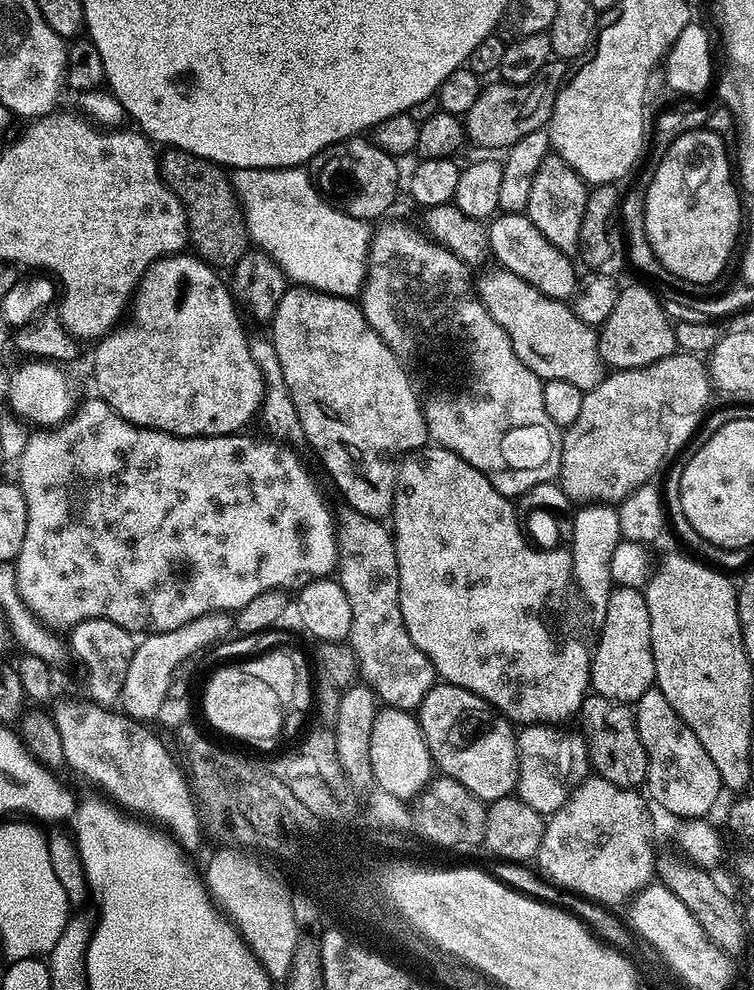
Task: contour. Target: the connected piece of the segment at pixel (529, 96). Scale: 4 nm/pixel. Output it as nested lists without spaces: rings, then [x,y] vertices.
[[[559,58],[549,60],[533,80],[521,84],[505,84],[495,82],[481,87],[478,100],[474,106],[462,117],[462,123],[467,139],[473,140],[480,148],[500,148],[507,150],[518,138],[526,138],[534,130],[544,128],[552,117],[556,96],[560,93],[560,86],[566,79],[565,61]]]

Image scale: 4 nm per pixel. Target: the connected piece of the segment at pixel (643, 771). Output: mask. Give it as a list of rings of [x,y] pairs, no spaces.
[[[589,694],[582,702],[578,720],[584,723],[582,735],[588,746],[591,771],[614,782],[614,786],[639,789],[648,779],[648,759],[642,738],[638,738],[635,711],[629,705]]]

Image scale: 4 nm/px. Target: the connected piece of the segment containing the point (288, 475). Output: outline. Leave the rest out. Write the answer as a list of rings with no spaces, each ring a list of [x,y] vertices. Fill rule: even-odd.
[[[91,399],[81,408],[79,405],[64,423],[33,431],[18,461],[18,483],[26,498],[28,517],[26,538],[14,561],[16,584],[22,602],[43,627],[71,630],[86,619],[109,619],[136,634],[178,630],[178,626],[186,626],[186,622],[202,618],[202,614],[207,612],[235,613],[264,591],[299,590],[303,584],[309,584],[312,580],[322,580],[333,575],[337,567],[334,516],[331,511],[328,513],[328,504],[323,494],[316,489],[307,466],[292,453],[295,451],[291,447],[267,439],[251,440],[245,434],[175,436],[160,432],[157,428],[140,428],[119,416],[106,401]]]

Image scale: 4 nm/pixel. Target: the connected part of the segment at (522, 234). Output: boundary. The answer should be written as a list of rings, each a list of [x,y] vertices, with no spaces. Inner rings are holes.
[[[505,212],[497,215],[488,224],[488,237],[492,256],[500,263],[497,265],[503,271],[518,274],[518,278],[530,282],[530,286],[542,290],[542,294],[555,300],[567,301],[574,296],[578,273],[572,265],[573,257],[558,250],[558,246],[554,246],[554,242],[550,242],[550,238],[546,238],[546,234],[542,234],[542,230],[534,226],[534,222],[530,222],[527,214]]]

